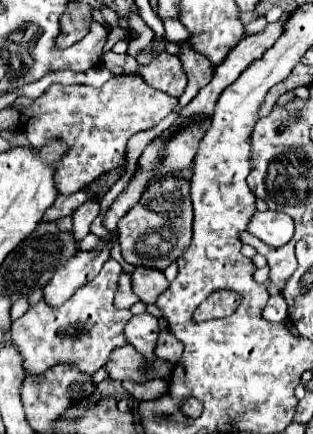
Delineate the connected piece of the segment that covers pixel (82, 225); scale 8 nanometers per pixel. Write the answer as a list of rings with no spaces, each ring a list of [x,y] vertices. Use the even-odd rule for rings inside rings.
[[[89,198],[85,204],[81,204],[75,214],[73,214],[73,234],[75,234],[75,244],[79,250],[79,242],[89,234],[89,226],[91,222],[97,218],[99,214],[99,200]]]

